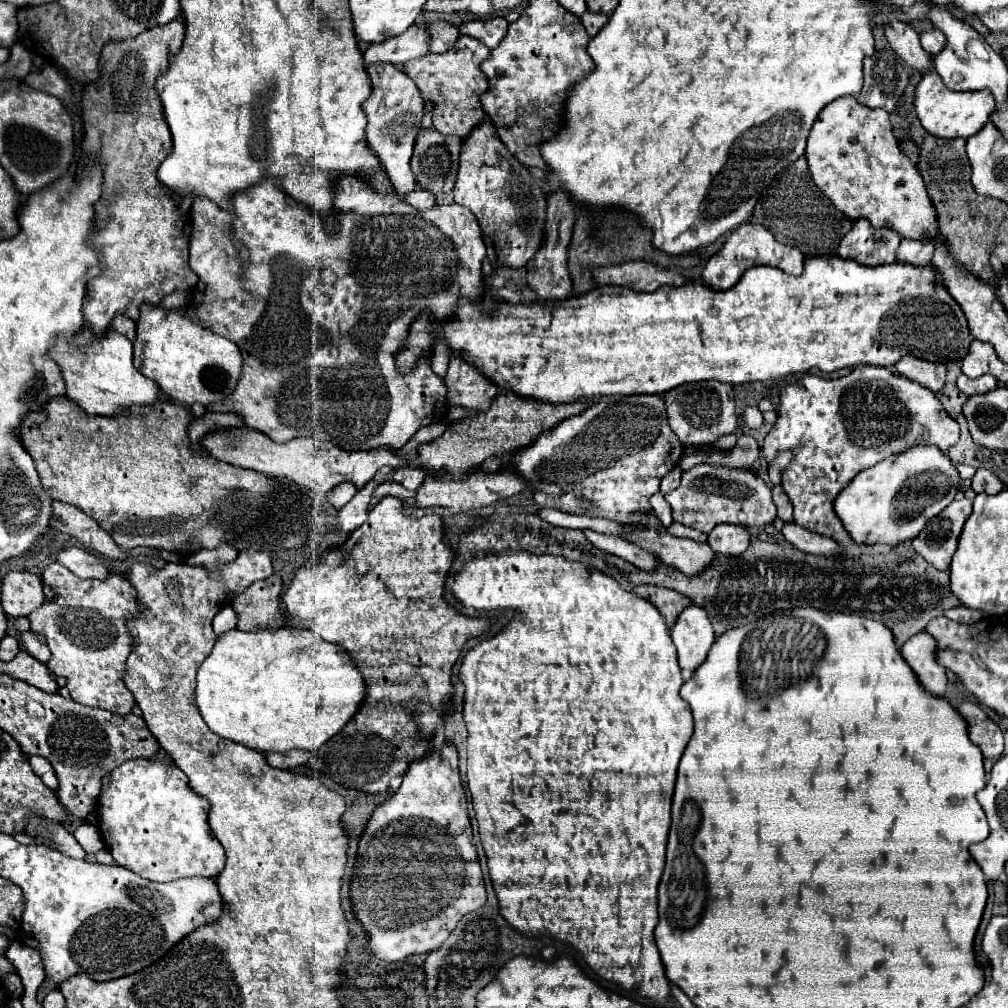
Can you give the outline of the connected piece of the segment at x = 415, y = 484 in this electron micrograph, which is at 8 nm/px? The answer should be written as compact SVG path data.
M404 466L404 468L396 468L388 478L390 478L392 482L398 482L398 484L406 486L408 490L418 490L420 484L422 484L424 478L426 478L426 470L424 470L424 468Z

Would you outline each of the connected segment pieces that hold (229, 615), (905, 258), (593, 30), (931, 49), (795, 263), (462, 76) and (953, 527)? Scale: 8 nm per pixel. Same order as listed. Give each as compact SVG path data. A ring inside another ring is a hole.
M222 608L222 610L216 614L216 618L214 618L214 632L216 632L218 636L220 636L220 634L226 634L226 632L230 632L230 630L236 628L236 622L238 622L236 612L234 612L232 608Z
M904 240L900 242L896 250L896 262L902 264L912 264L912 266L926 266L930 264L934 246L930 242L914 242L914 240Z
M586 10L582 14L582 24L584 24L588 36L596 36L604 28L606 22L608 22L608 16L606 14L592 14L590 10Z
M930 30L930 32L924 32L924 34L920 34L920 42L922 42L922 46L924 46L924 50L928 52L928 54L938 54L942 48L944 48L944 44L946 44L946 38L944 38L944 34L940 32L940 30Z
M742 224L740 228L736 228L730 234L730 238L722 246L722 250L716 252L706 262L702 278L714 290L730 290L748 268L760 266L760 264L776 266L776 268L780 268L780 270L784 270L792 276L800 276L802 270L804 270L804 258L806 256L800 254L800 250L796 250L794 246L786 246L786 244L776 242L776 238L772 238L772 234L764 226L760 226L760 224Z
M460 36L452 50L444 54L426 54L424 58L414 58L412 62L404 64L402 72L416 82L424 102L432 102L432 126L440 134L454 134L458 138L466 138L472 132L472 126L478 126L486 118L480 106L480 96L488 90L488 80L480 70L480 64L488 56L490 50L484 48L482 42Z
M968 498L954 500L940 512L934 520L930 520L924 530L912 540L912 546L918 554L926 558L936 570L950 570L952 554L956 552L958 538L964 522L972 512L972 502Z

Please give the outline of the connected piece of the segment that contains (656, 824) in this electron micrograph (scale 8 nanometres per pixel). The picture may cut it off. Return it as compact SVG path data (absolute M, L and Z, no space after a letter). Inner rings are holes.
M502 552L500 556L488 556L488 558L480 558L480 560L472 560L470 564L466 564L456 576L454 576L454 588L452 588L454 596L464 604L464 606L472 606L476 610L494 610L494 608L512 608L516 610L514 620L492 640L484 640L480 642L476 648L472 648L466 656L464 662L460 666L460 680L466 686L466 696L464 696L464 720L468 726L468 786L470 786L470 794L472 794L472 804L474 804L474 814L478 820L478 830L480 830L480 840L488 858L488 868L490 868L490 878L492 878L492 886L494 892L498 896L498 906L500 906L500 914L504 916L504 920L520 934L524 936L548 936L548 938L556 938L558 942L566 942L572 944L586 960L586 964L598 972L600 978L614 982L618 986L622 986L624 990L632 990L636 988L636 992L640 996L646 996L650 1000L668 1000L670 998L670 982L664 976L664 966L660 962L658 956L658 948L654 942L654 928L658 924L658 882L662 876L662 858L666 854L666 840L668 840L668 830L670 830L670 804L672 804L672 796L674 794L674 780L676 780L676 772L678 772L678 762L680 756L694 732L694 722L692 722L692 714L690 714L690 706L680 698L680 686L682 686L682 676L680 676L680 666L678 666L678 658L676 658L676 648L672 646L670 640L670 630L664 622L664 618L660 618L660 612L644 598L638 598L632 592L622 590L614 578L600 574L600 572L588 572L580 562L568 562L560 556L534 556L528 552Z

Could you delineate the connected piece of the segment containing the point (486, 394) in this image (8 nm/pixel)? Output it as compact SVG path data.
M450 358L448 374L444 378L448 406L460 406L476 412L488 410L492 398L498 394L498 388L472 364L466 364L462 358Z

